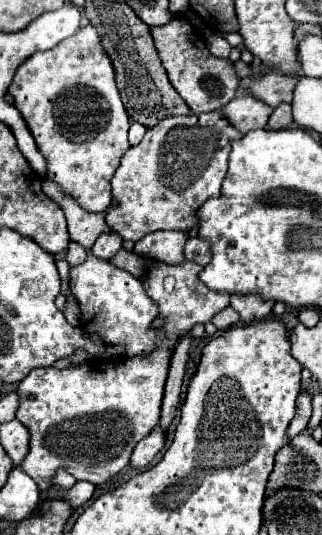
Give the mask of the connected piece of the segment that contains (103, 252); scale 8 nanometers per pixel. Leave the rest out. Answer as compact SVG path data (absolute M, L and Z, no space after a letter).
M103 233L103 235L95 241L91 253L93 253L95 257L99 257L99 259L109 259L109 257L113 257L113 253L117 253L119 249L121 249L121 237L119 237L117 233Z

